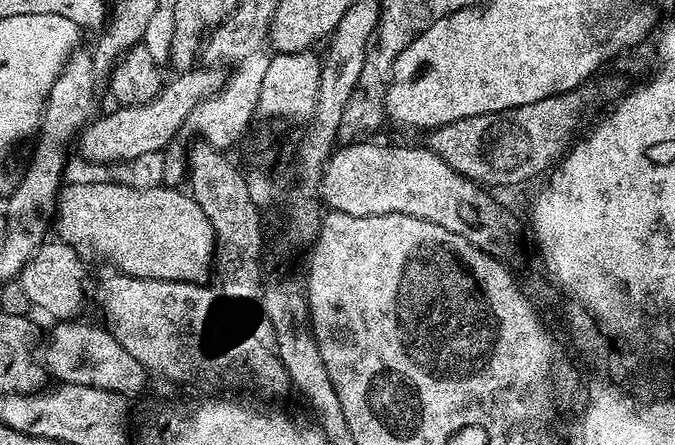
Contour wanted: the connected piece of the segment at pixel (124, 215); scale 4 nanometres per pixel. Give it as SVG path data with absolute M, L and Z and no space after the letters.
M100 180L97 184L69 184L65 183L56 198L54 217L56 216L56 232L59 243L68 244L75 250L81 260L91 262L91 260L101 260L104 264L109 264L109 269L117 273L133 276L134 278L146 278L147 280L173 280L174 282L186 282L187 284L207 285L208 279L214 276L214 257L216 254L216 236L214 226L210 219L203 213L202 207L192 198L187 191L179 192L176 186L159 186L160 188L131 188L128 184L107 184Z

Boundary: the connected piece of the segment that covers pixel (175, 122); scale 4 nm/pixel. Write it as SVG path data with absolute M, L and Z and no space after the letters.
M197 66L171 78L150 102L116 106L113 112L88 120L78 133L81 158L92 164L112 164L115 160L140 160L151 152L163 153L180 136L194 106L220 90L226 72L220 66Z

